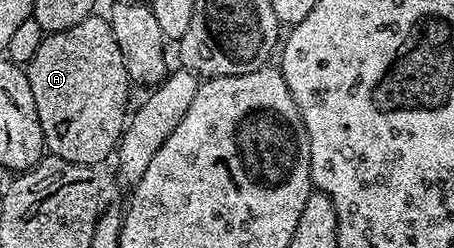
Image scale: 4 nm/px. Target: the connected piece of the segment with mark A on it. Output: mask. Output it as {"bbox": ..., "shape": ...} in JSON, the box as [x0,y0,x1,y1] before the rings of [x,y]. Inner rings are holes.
{"bbox":[26,17,133,166],"shape":[[[99,17],[86,18],[65,32],[46,35],[41,48],[37,48],[37,56],[33,56],[26,67],[29,88],[33,88],[33,100],[37,104],[37,120],[41,120],[44,147],[54,157],[86,166],[99,166],[116,153],[119,137],[129,117],[127,97],[133,89],[127,76],[127,61],[123,59],[117,36],[113,36],[110,21]]]}

